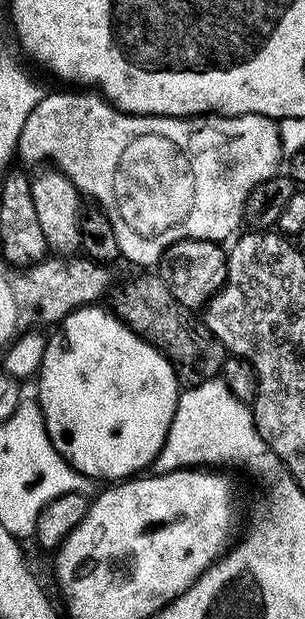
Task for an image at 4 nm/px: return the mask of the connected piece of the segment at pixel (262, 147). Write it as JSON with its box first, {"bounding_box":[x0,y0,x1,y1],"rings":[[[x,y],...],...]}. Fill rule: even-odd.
{"bounding_box":[18,90,282,266],"rings":[[[68,90],[72,92],[52,92],[49,91],[42,98],[42,102],[38,102],[38,106],[34,106],[34,111],[30,114],[30,118],[26,118],[26,126],[22,126],[22,134],[20,135],[20,142],[18,145],[18,156],[19,159],[24,159],[28,164],[36,164],[39,160],[48,160],[44,162],[51,162],[55,167],[57,167],[61,172],[67,174],[68,177],[71,178],[72,181],[75,182],[76,187],[79,188],[81,195],[85,197],[93,196],[95,203],[99,205],[99,207],[103,208],[104,213],[110,218],[110,222],[114,226],[114,234],[118,234],[118,246],[120,247],[120,255],[126,261],[129,260],[132,264],[152,264],[152,266],[159,265],[160,256],[164,253],[165,246],[167,245],[167,237],[166,235],[156,236],[156,244],[152,244],[152,236],[148,236],[148,242],[136,242],[136,236],[132,236],[132,240],[128,240],[128,232],[120,232],[120,218],[114,214],[114,212],[118,212],[118,208],[116,208],[116,204],[112,204],[112,198],[110,198],[110,186],[112,186],[112,173],[117,169],[117,165],[119,159],[122,158],[122,154],[125,154],[126,150],[138,140],[138,138],[144,138],[146,134],[156,134],[156,132],[160,132],[160,130],[164,130],[166,134],[170,132],[174,132],[174,128],[176,128],[176,140],[178,142],[184,142],[184,140],[189,139],[193,142],[207,142],[211,140],[218,144],[218,142],[222,142],[222,148],[226,148],[224,146],[224,140],[226,138],[234,138],[234,136],[242,136],[244,138],[244,152],[240,152],[240,148],[236,146],[236,152],[232,152],[228,158],[224,158],[224,166],[217,167],[217,186],[214,187],[214,191],[212,191],[212,196],[218,196],[218,204],[216,206],[220,208],[220,216],[224,216],[224,204],[228,204],[228,200],[224,200],[224,196],[232,196],[232,200],[236,200],[236,204],[240,204],[240,201],[245,197],[248,197],[251,194],[252,189],[258,187],[260,183],[264,180],[269,180],[272,177],[277,175],[278,169],[276,167],[281,167],[282,164],[282,153],[280,151],[280,130],[277,124],[277,121],[273,120],[270,116],[255,116],[254,114],[246,114],[245,116],[217,116],[215,114],[205,114],[203,116],[176,116],[176,122],[183,122],[185,120],[186,126],[172,126],[170,122],[152,122],[152,116],[132,116],[128,112],[122,112],[119,108],[113,108],[111,104],[108,103],[107,100],[104,99],[103,96],[100,95],[99,92],[95,90]]]}

